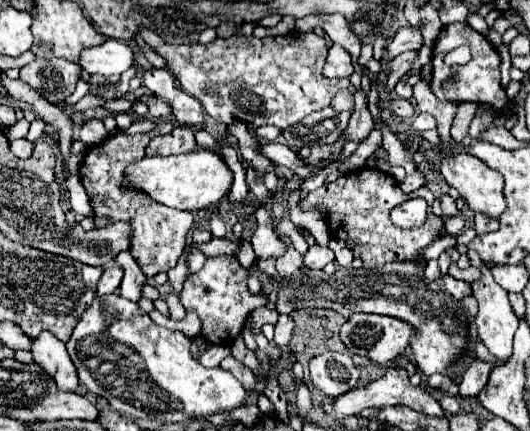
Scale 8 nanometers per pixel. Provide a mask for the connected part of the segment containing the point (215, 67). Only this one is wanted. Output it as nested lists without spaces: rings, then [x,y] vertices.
[[[142,28],[144,42],[160,54],[168,70],[176,76],[182,90],[200,100],[208,116],[222,124],[232,118],[244,120],[252,126],[274,124],[282,130],[298,124],[304,116],[330,106],[338,90],[348,88],[348,80],[330,80],[322,76],[326,60],[326,42],[314,32],[292,32],[292,36],[256,38],[232,36],[228,40],[216,38],[210,44],[166,44],[158,32]]]

